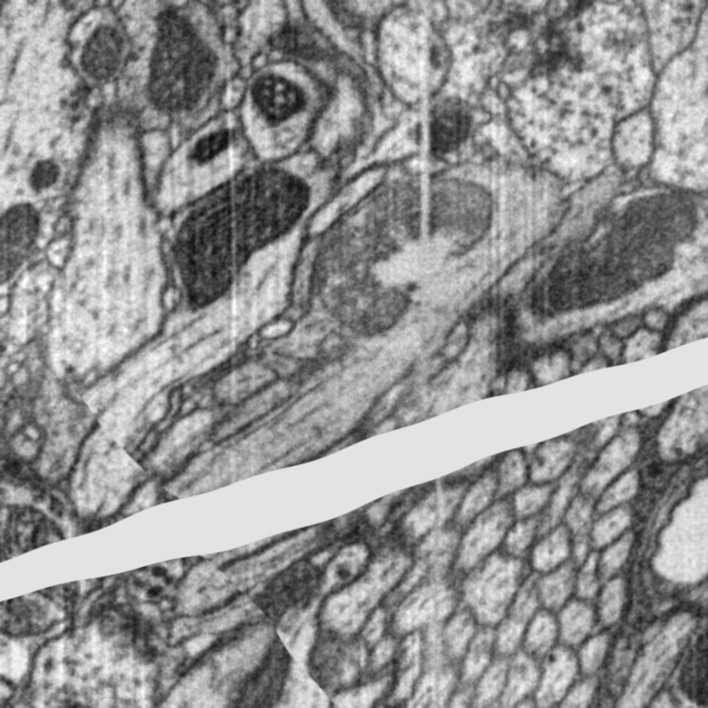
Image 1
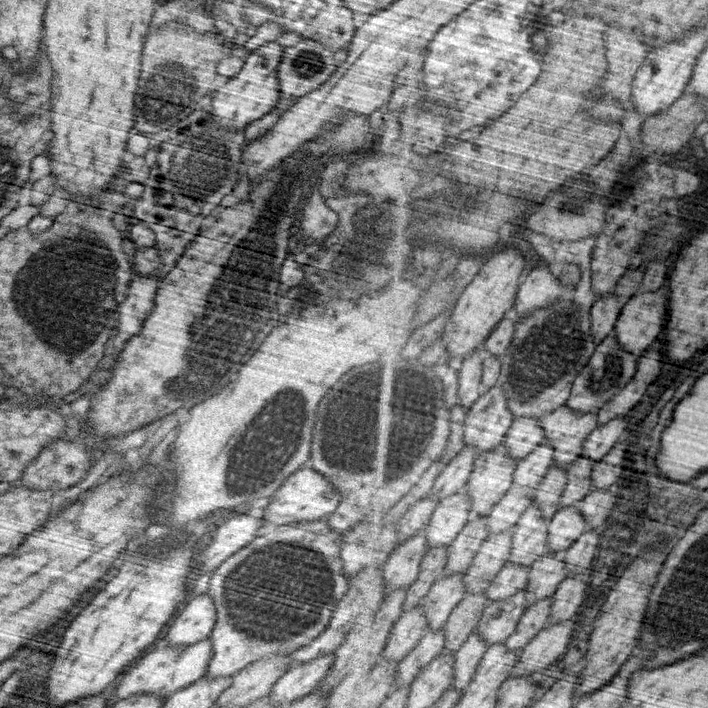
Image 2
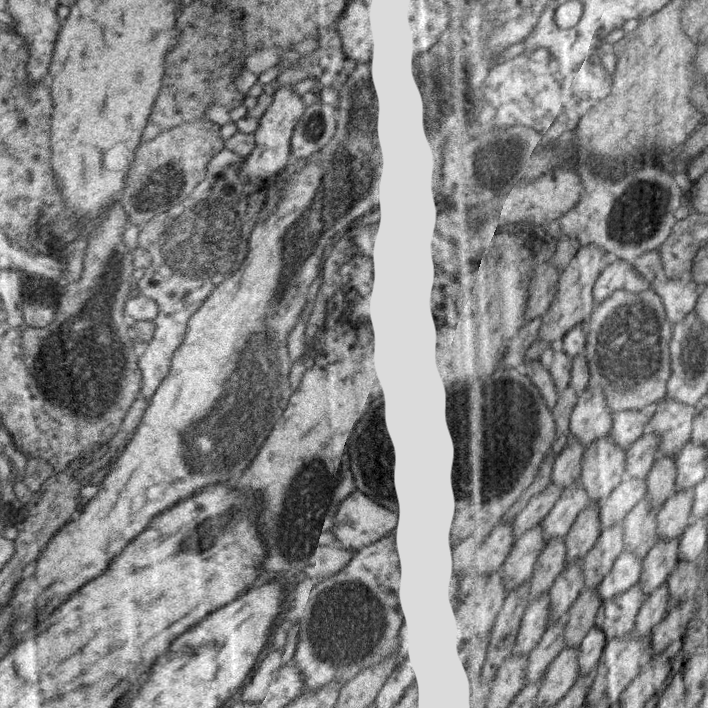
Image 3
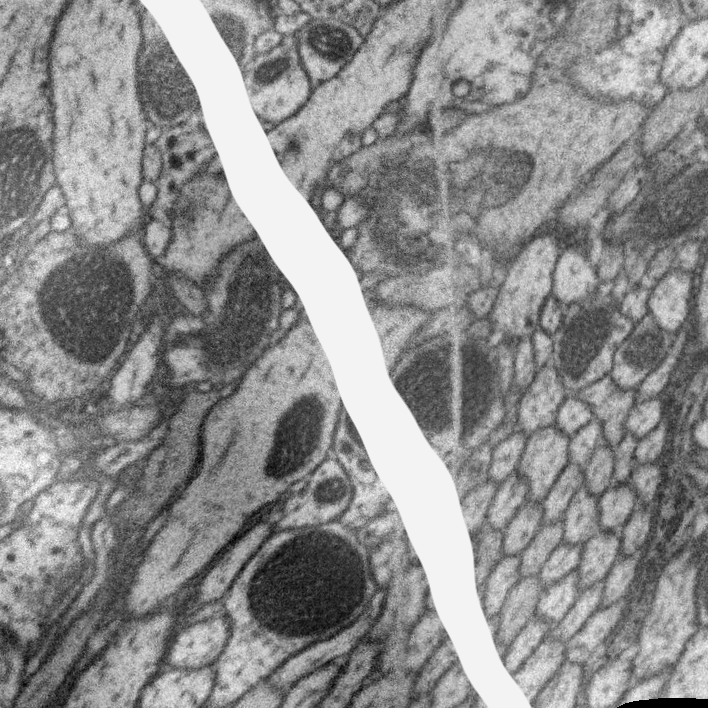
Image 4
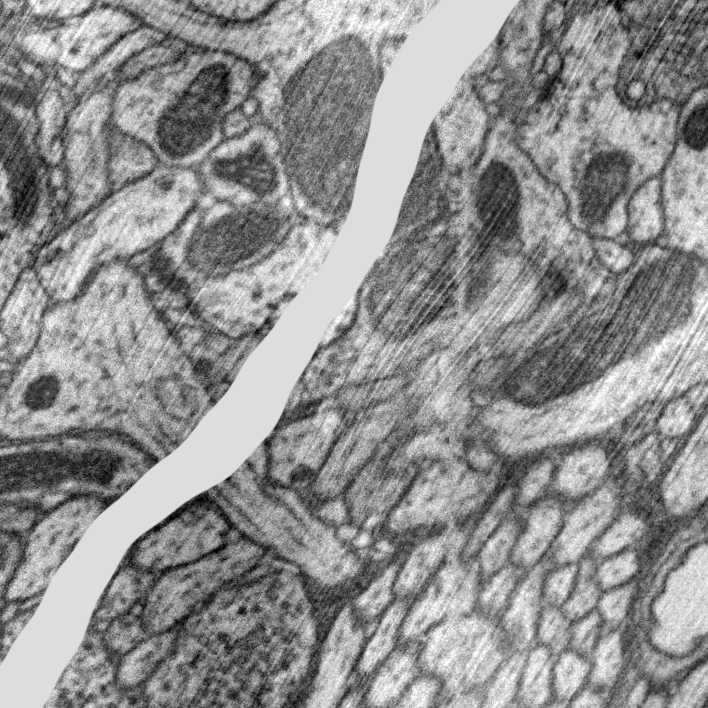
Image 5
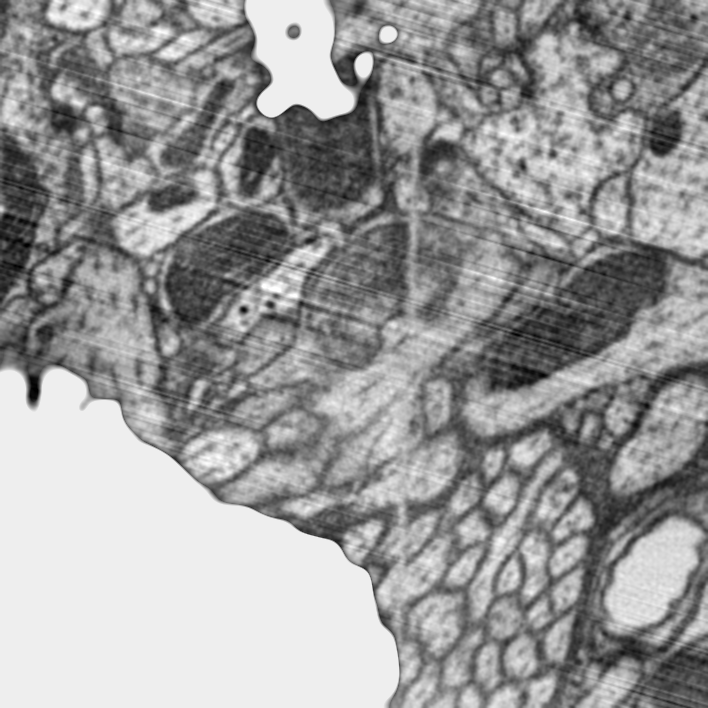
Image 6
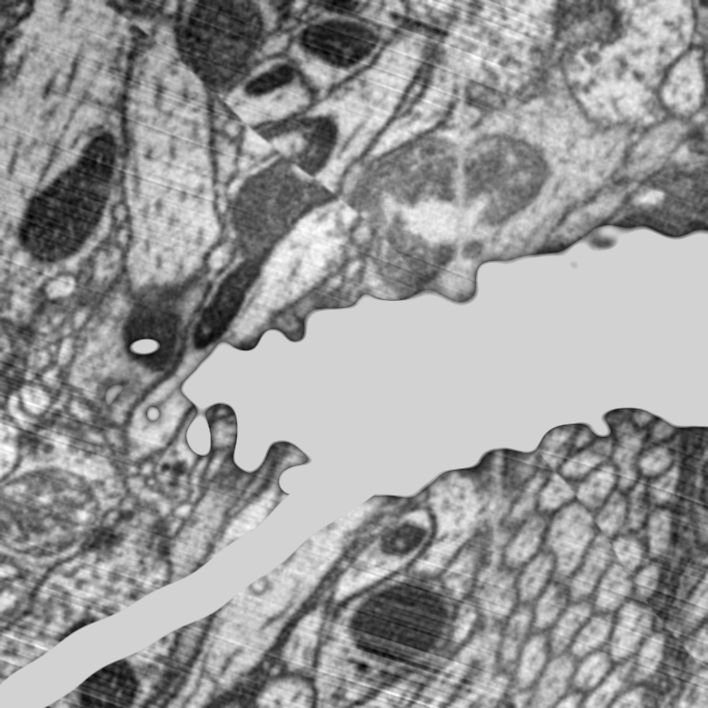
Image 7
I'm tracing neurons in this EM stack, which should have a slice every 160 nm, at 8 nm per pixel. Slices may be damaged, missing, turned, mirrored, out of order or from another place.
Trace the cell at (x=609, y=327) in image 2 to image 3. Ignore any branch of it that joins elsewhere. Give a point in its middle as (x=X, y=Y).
(x=681, y=296)

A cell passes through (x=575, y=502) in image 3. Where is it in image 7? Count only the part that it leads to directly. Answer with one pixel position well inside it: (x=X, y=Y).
(x=536, y=574)

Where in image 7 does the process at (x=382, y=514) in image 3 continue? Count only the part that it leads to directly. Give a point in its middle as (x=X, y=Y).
(x=402, y=541)

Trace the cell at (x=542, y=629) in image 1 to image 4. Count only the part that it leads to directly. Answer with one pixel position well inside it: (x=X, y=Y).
(x=582, y=521)

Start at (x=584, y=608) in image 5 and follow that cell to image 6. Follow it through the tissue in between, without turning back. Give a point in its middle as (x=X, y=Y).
(x=535, y=550)

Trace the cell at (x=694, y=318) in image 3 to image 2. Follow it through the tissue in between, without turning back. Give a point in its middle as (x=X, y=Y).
(x=610, y=372)

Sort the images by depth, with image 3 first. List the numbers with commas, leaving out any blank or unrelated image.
3, 2, 4, 7, 1, 6, 5

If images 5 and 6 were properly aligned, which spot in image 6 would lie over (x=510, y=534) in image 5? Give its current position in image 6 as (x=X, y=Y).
(x=455, y=540)

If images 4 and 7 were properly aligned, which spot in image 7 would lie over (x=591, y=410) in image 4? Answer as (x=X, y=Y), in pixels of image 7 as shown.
(x=618, y=436)

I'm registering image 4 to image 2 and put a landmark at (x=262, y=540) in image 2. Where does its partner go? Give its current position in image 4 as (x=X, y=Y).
(x=296, y=532)

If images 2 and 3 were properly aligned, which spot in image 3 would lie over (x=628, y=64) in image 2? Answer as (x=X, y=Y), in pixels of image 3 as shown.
(x=694, y=67)

